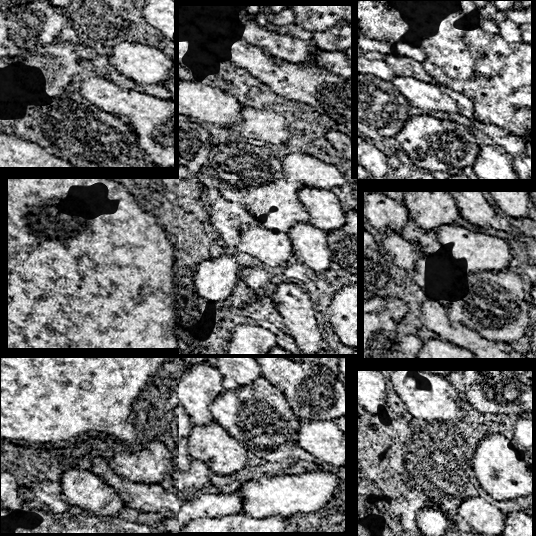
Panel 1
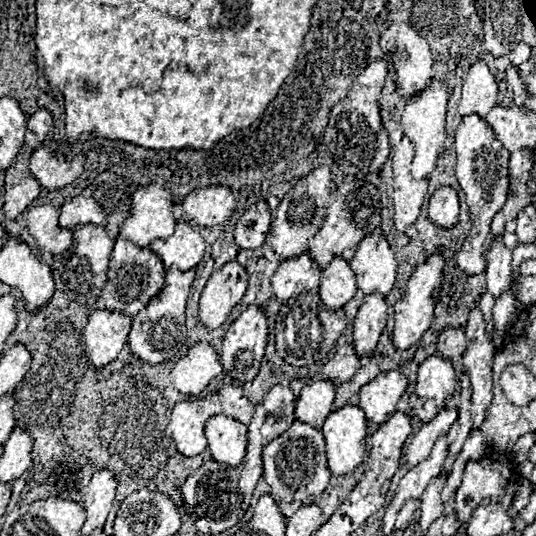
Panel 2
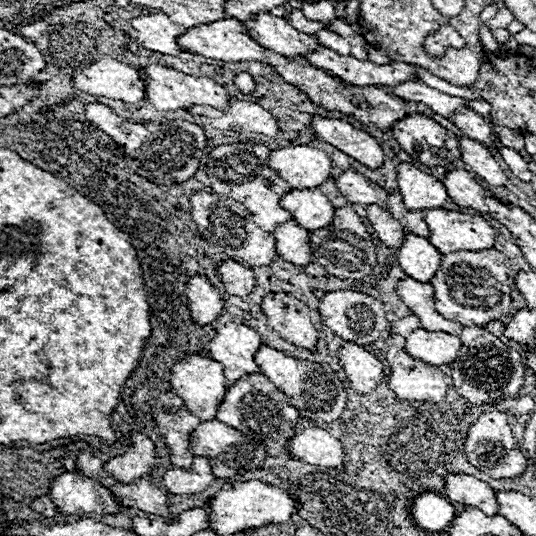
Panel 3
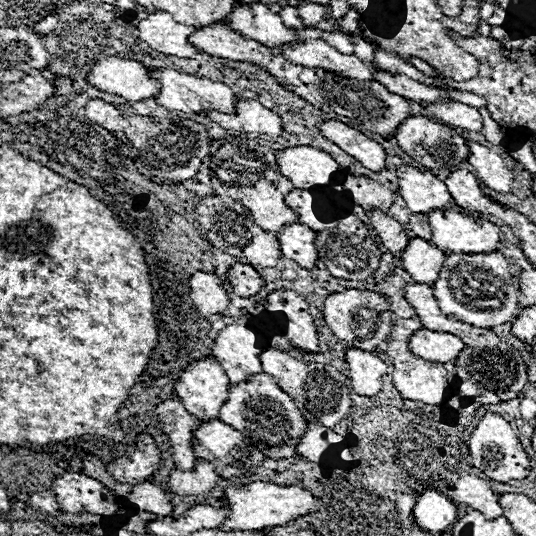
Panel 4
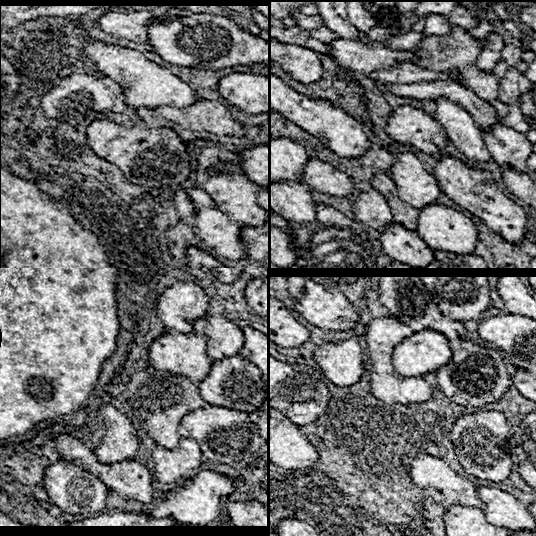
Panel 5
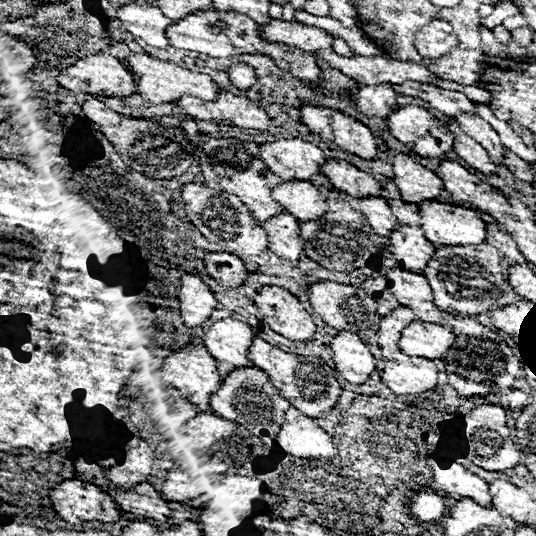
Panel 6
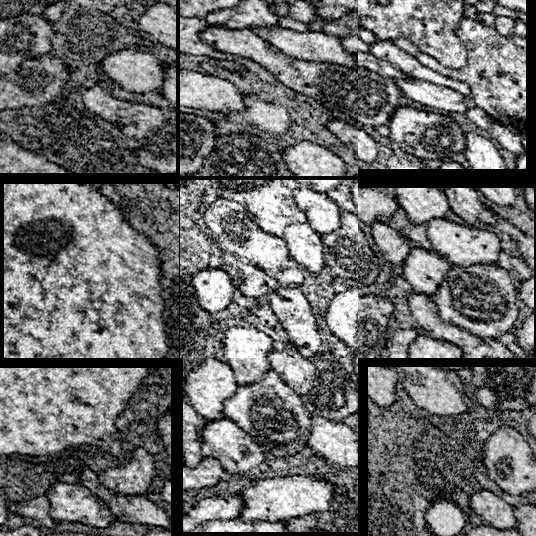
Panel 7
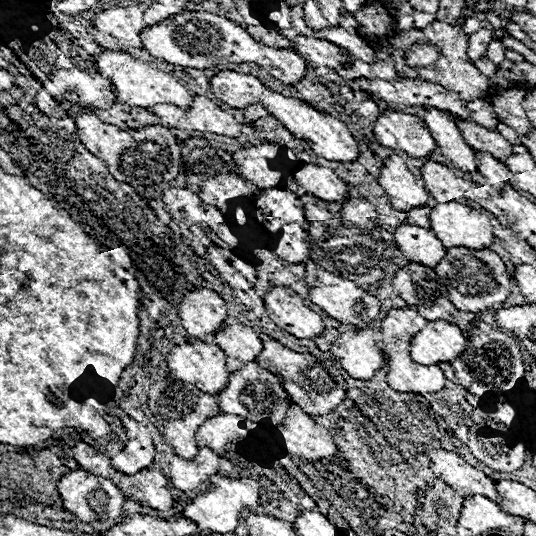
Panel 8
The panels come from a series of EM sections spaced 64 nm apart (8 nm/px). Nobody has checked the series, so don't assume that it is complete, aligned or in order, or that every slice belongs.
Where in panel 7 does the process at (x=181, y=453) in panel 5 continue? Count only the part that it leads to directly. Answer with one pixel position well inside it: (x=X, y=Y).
(x=204, y=476)

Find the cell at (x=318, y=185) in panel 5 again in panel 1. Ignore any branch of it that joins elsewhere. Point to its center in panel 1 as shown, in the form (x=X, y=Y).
(x=386, y=214)

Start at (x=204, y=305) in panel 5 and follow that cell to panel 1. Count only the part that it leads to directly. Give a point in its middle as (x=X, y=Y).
(x=214, y=280)

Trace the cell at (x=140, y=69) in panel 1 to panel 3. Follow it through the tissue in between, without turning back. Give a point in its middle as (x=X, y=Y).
(x=109, y=77)

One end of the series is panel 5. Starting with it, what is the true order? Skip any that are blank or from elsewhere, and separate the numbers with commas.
5, 8, 2, 6, 3, 4, 7, 1

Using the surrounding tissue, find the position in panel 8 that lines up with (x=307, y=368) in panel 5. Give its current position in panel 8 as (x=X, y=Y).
(x=319, y=357)

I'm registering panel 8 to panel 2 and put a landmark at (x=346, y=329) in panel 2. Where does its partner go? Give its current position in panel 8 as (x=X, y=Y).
(x=332, y=208)

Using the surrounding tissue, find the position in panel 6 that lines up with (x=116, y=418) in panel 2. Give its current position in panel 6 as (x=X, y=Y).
(x=379, y=443)

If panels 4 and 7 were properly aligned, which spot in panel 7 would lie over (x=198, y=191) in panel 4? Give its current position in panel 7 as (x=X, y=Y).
(x=199, y=192)

